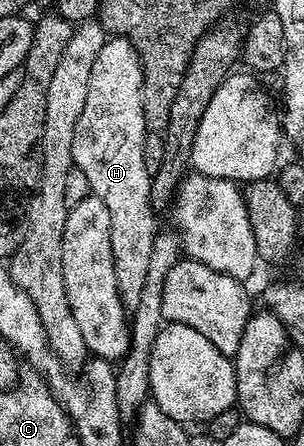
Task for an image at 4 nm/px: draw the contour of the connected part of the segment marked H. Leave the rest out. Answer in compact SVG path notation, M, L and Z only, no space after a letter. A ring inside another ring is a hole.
M111 36L100 47L96 63L92 63L92 75L88 79L88 99L84 99L84 111L76 119L76 131L72 135L72 159L74 167L84 171L91 194L108 207L110 238L112 239L112 263L116 267L116 283L120 299L127 310L133 311L140 303L140 291L148 275L148 262L152 256L152 239L156 232L156 214L149 203L151 173L144 167L144 139L146 112L142 106L142 61L126 37Z

